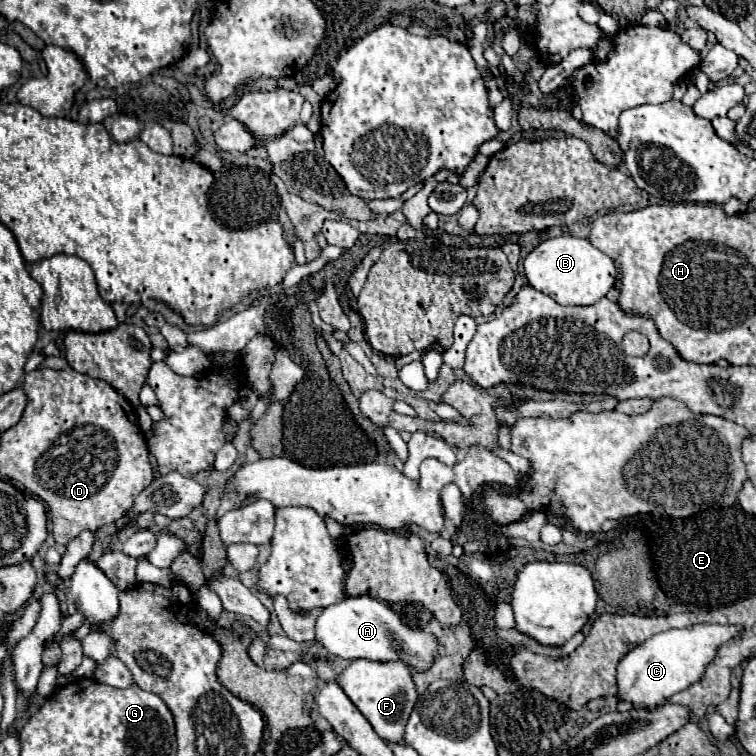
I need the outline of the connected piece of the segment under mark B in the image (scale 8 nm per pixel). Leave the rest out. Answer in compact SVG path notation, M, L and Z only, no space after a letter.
M559 236L541 242L523 262L529 286L551 296L561 306L589 306L601 300L615 284L613 260L597 250L587 238Z

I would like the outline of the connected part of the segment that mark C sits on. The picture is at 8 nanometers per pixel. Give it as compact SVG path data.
M693 624L681 630L655 634L643 644L629 650L617 664L617 698L631 702L633 708L661 708L673 694L703 680L707 664L715 658L721 644L735 638L743 626L727 624Z

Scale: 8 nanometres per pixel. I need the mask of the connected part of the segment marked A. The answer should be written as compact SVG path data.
M371 596L345 598L343 602L325 608L317 618L315 632L317 642L321 642L333 656L341 656L345 660L367 658L373 662L403 660L411 668L411 672L429 670L441 650L435 634L421 628L409 628L389 606Z

